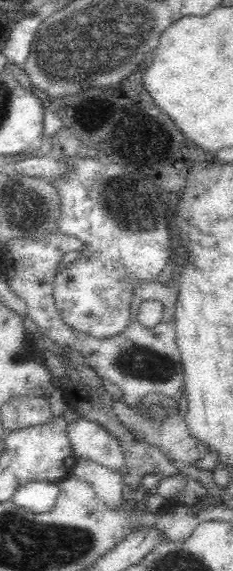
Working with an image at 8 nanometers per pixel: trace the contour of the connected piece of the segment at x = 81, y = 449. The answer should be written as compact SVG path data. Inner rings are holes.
M81 418L69 422L67 433L74 454L120 473L125 456L119 440L100 423Z

